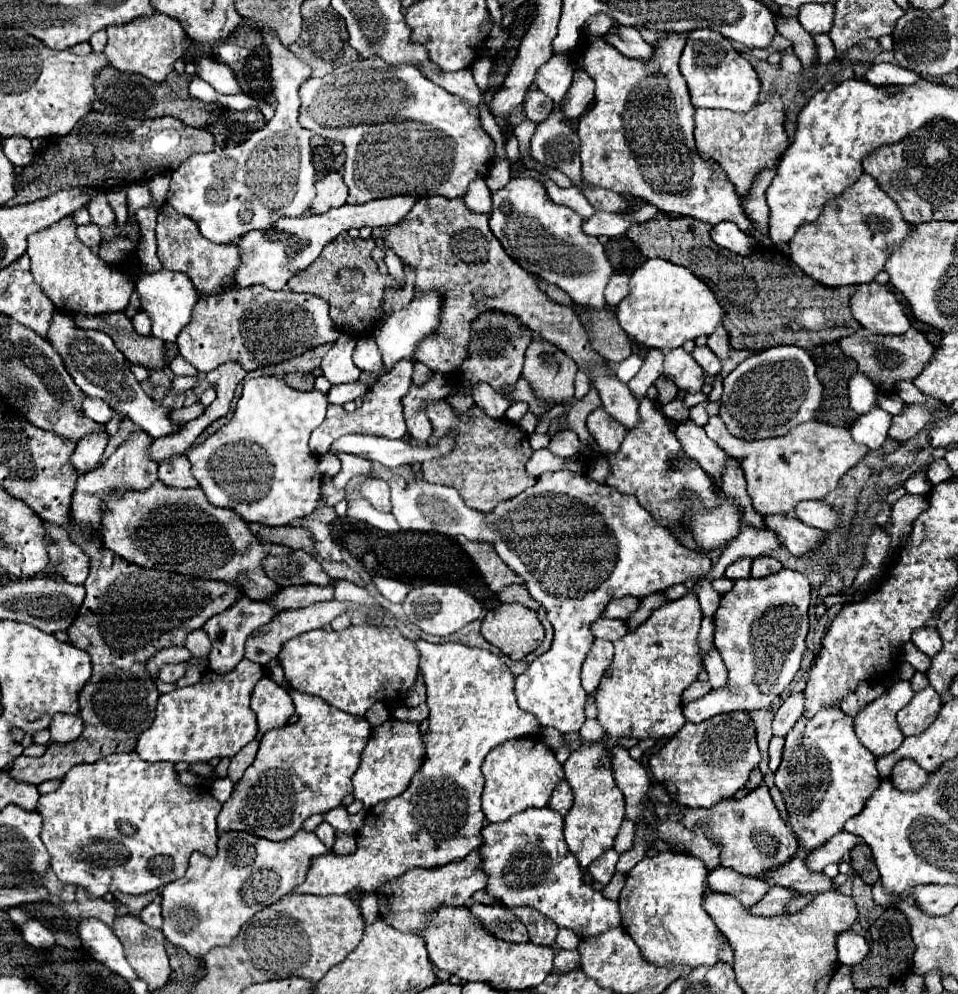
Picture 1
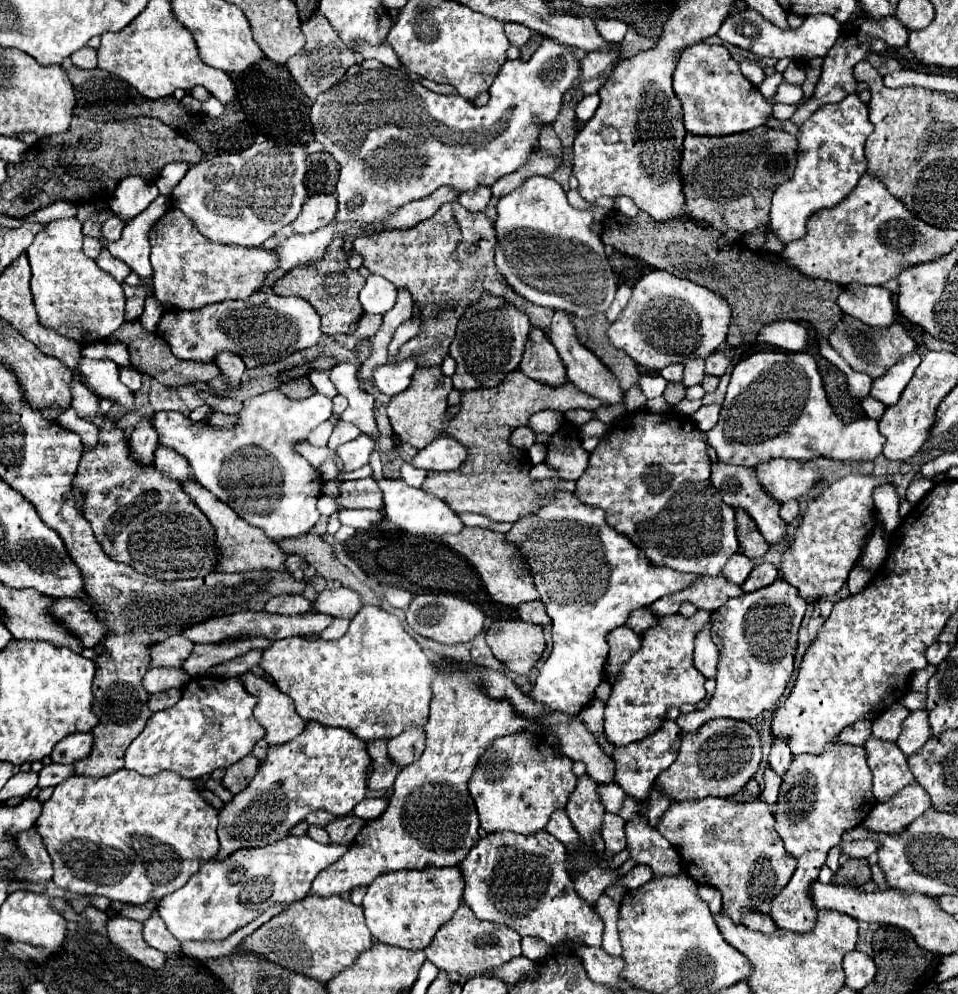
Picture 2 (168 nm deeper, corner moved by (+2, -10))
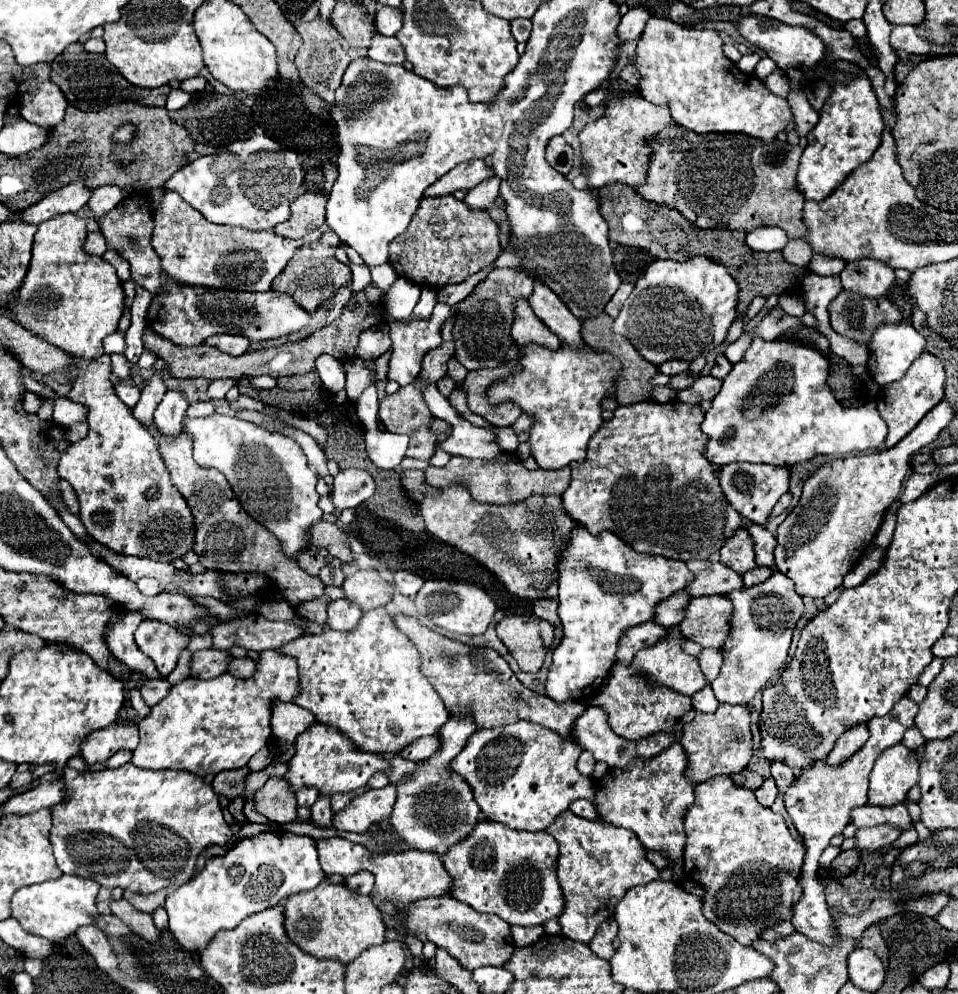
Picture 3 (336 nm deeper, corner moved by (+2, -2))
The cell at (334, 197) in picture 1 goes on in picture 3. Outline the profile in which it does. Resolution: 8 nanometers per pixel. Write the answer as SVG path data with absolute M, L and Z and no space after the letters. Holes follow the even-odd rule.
M305 192L297 196L291 204L291 216L287 222L277 224L273 230L285 238L303 238L307 232L325 224L325 202L327 198L321 194Z

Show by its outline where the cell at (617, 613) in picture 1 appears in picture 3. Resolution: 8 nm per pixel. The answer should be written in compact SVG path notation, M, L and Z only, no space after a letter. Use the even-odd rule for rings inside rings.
M681 590L681 592L673 594L671 598L663 600L663 602L657 606L655 622L657 622L657 624L663 624L665 628L679 626L681 620L685 618L685 610L687 610L687 604L689 604L689 602L691 602L689 592Z

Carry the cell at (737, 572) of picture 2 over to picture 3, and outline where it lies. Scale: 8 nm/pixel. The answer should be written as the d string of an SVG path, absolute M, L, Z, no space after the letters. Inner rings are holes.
M739 528L727 544L723 544L721 552L721 562L733 568L737 574L745 574L747 570L755 568L755 552L753 552L753 540L745 528Z

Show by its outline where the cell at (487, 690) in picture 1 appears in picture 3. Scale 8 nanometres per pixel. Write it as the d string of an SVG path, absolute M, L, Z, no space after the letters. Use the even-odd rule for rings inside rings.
M449 718L449 722L439 730L441 750L435 752L429 760L421 762L421 768L413 774L411 780L397 786L397 802L391 814L391 826L399 834L401 844L393 844L391 836L385 830L379 834L367 832L367 836L385 852L401 852L401 850L425 850L443 854L451 844L461 842L477 824L481 816L481 808L473 798L471 786L453 770L449 770L449 762L463 750L469 736L477 730L475 722L469 718Z

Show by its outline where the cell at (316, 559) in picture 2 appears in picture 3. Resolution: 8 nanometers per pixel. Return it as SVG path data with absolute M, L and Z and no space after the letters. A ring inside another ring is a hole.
M325 520L317 522L311 528L311 544L317 548L325 548L333 558L339 558L341 562L353 562L347 536L343 528L339 528L333 522L325 522Z

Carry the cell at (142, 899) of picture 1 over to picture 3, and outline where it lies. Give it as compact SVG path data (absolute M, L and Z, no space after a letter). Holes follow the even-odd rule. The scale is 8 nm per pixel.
M167 888L165 890L159 890L159 892L155 892L155 894L137 894L137 892L131 892L131 890L125 890L125 894L123 894L123 898L127 900L127 902L131 902L137 910L141 910L141 912L155 912L159 906L163 906L165 904L165 898L167 898Z

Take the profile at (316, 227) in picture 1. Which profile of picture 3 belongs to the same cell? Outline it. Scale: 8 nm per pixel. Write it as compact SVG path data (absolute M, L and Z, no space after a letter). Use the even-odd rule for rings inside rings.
M483 160L463 162L463 164L455 166L453 170L449 170L435 184L431 184L431 188L427 188L425 196L443 196L443 194L451 194L461 188L471 190L477 184L481 184L483 180L487 180L489 176L493 176L491 166L487 166Z

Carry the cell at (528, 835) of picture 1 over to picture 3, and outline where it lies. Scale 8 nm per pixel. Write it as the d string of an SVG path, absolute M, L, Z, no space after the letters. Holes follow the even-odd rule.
M477 822L465 840L453 844L441 862L451 876L451 896L475 908L477 912L495 914L511 926L543 926L551 918L559 918L565 906L563 890L557 880L557 844L547 832L523 832L511 830L499 822Z

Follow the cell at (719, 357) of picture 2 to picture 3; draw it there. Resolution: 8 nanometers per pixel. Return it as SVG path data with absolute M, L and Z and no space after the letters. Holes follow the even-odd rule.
M719 354L717 360L715 360L715 366L711 368L711 376L719 378L719 380L725 380L727 374L729 374L729 370L731 370L731 362L723 354Z

